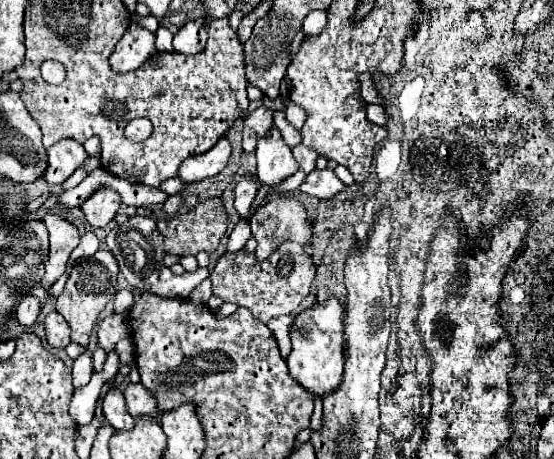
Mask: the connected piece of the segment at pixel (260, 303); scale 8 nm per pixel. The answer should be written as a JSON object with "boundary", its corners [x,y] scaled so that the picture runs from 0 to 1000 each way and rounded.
{"boundary":[[[516,525],[502,542],[495,542],[477,569],[466,569],[458,551],[448,551],[440,542],[426,551],[404,551],[383,590],[379,612],[390,647],[408,660],[448,669],[462,695],[480,704],[491,691],[523,686],[560,638],[567,599],[570,577],[563,569],[563,556],[545,534]]]}

